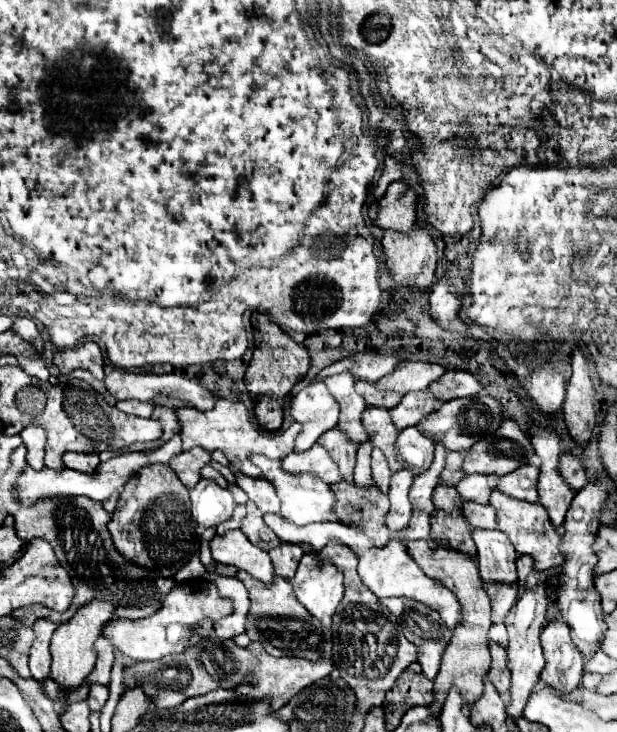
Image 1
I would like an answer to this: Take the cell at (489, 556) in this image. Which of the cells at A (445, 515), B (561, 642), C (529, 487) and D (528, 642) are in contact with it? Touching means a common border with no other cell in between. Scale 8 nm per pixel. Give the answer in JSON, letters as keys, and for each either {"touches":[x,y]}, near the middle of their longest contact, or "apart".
{"A":{"touches":[474,543]},"B":"apart","C":"apart","D":{"touches":[516,562]}}

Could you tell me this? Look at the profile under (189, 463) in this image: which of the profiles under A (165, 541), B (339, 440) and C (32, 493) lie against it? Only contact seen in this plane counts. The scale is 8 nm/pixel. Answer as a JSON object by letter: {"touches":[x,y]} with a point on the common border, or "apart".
{"A":{"touches":[178,477]},"B":"apart","C":{"touches":[173,456]}}

